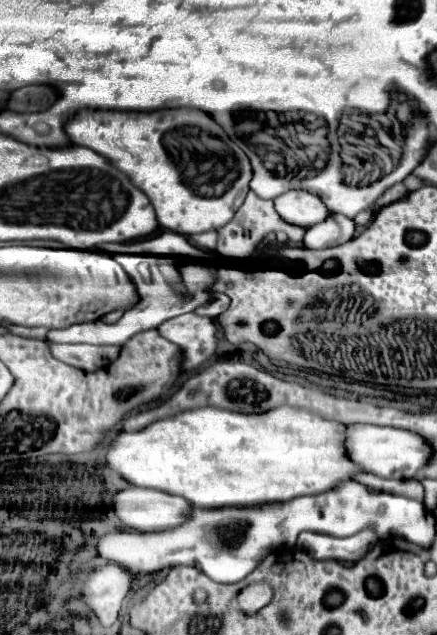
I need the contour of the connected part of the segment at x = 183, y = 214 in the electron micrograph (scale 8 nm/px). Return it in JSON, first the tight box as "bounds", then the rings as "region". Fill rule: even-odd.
{"bounds":[66,109,252,235],"region":[[[162,109],[162,111],[78,111],[68,123],[66,133],[76,145],[90,147],[108,159],[118,171],[130,177],[130,181],[148,195],[154,205],[160,227],[194,235],[224,227],[238,207],[244,203],[252,169],[246,153],[226,135],[226,131],[214,123],[214,119],[198,109]]]}

